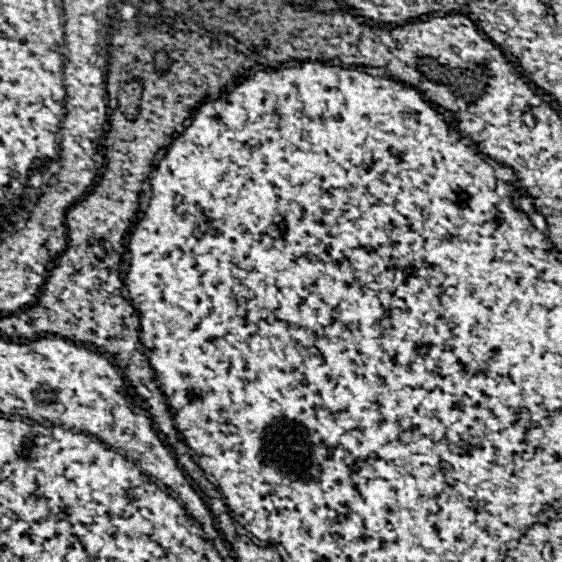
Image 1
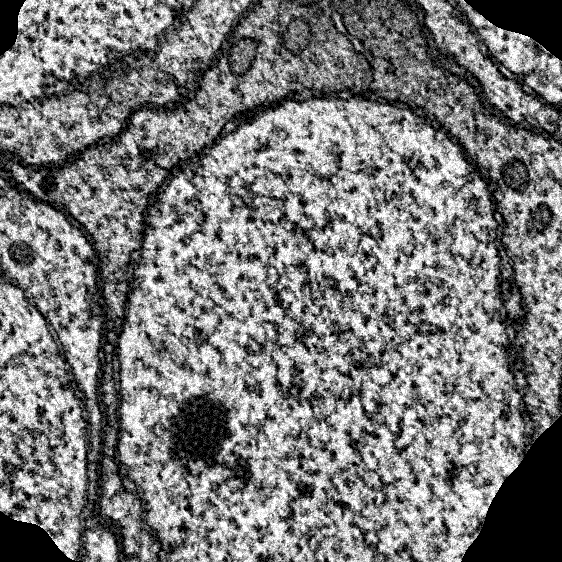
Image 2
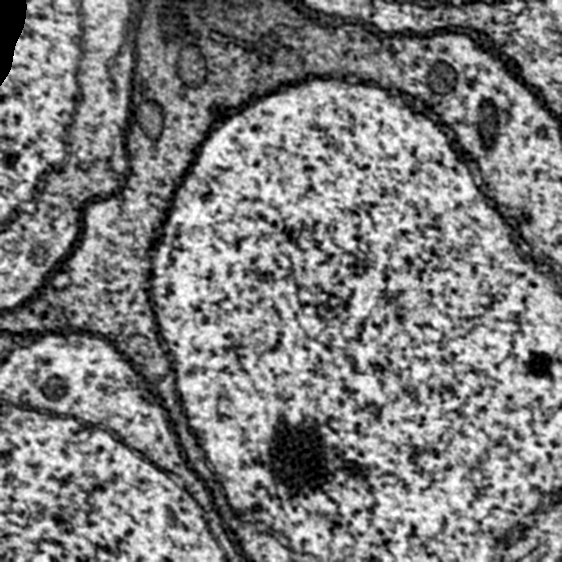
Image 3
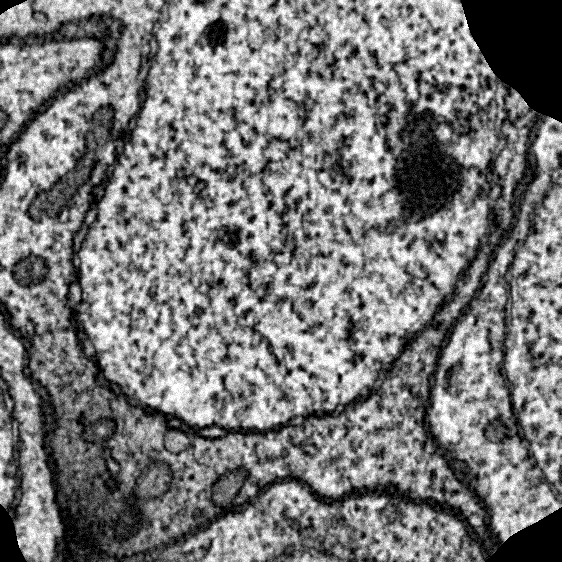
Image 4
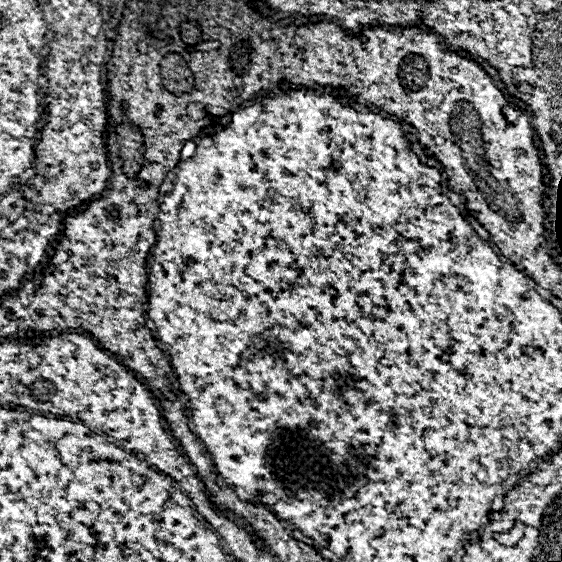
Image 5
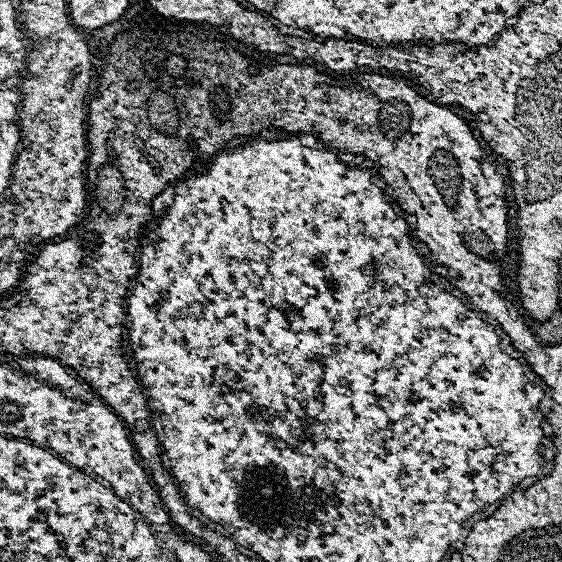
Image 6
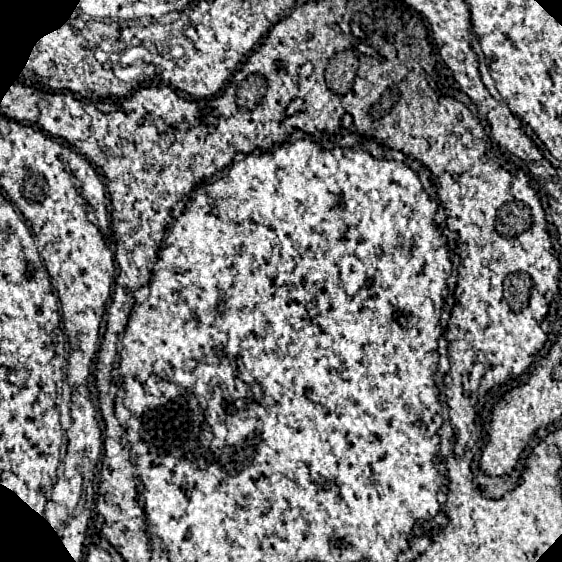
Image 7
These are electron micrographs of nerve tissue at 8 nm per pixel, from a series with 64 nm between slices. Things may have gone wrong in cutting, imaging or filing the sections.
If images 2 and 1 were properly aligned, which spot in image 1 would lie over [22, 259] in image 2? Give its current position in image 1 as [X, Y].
[49, 398]

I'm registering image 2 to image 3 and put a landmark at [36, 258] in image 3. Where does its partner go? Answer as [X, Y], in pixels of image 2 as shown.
[68, 130]

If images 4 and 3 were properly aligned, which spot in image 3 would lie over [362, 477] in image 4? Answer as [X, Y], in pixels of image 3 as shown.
[86, 248]

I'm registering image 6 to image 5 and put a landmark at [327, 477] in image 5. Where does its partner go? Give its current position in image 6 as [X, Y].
[292, 516]

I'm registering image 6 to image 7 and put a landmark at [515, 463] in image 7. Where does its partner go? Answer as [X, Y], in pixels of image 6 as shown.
[551, 304]

